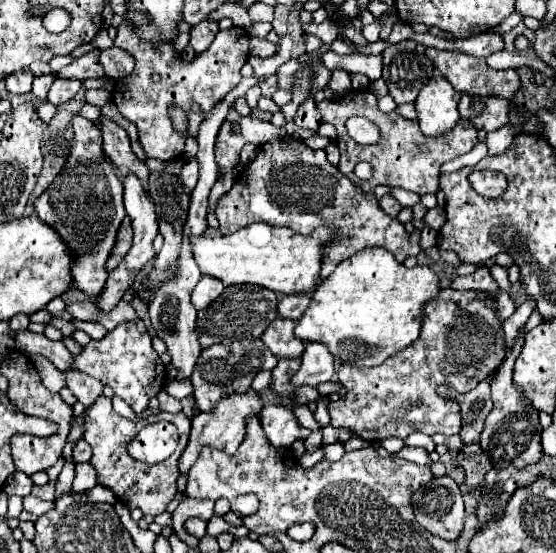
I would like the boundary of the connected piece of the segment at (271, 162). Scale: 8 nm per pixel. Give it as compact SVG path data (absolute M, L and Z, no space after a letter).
M290 135L264 143L258 149L258 155L244 167L234 187L222 195L214 213L220 221L222 235L232 235L254 221L290 227L304 235L312 233L318 225L338 229L338 239L324 251L322 279L328 277L340 261L352 257L364 247L384 247L392 251L400 263L422 251L420 231L415 230L408 235L402 223L380 209L372 192L362 193L360 187L356 187L326 159L326 151L314 151Z

